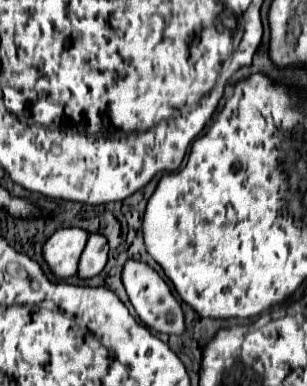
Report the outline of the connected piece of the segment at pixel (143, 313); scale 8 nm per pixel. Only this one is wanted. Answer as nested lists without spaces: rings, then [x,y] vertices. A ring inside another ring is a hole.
[[[129,261],[125,267],[123,267],[123,285],[127,289],[127,295],[129,295],[129,301],[131,305],[135,307],[139,319],[155,329],[155,331],[163,331],[163,333],[183,333],[183,311],[181,311],[181,305],[175,301],[169,285],[159,277],[159,273],[155,269],[151,269],[149,265],[145,263],[139,263],[139,261]],[[167,313],[173,315],[173,319],[169,321],[167,319]]]

